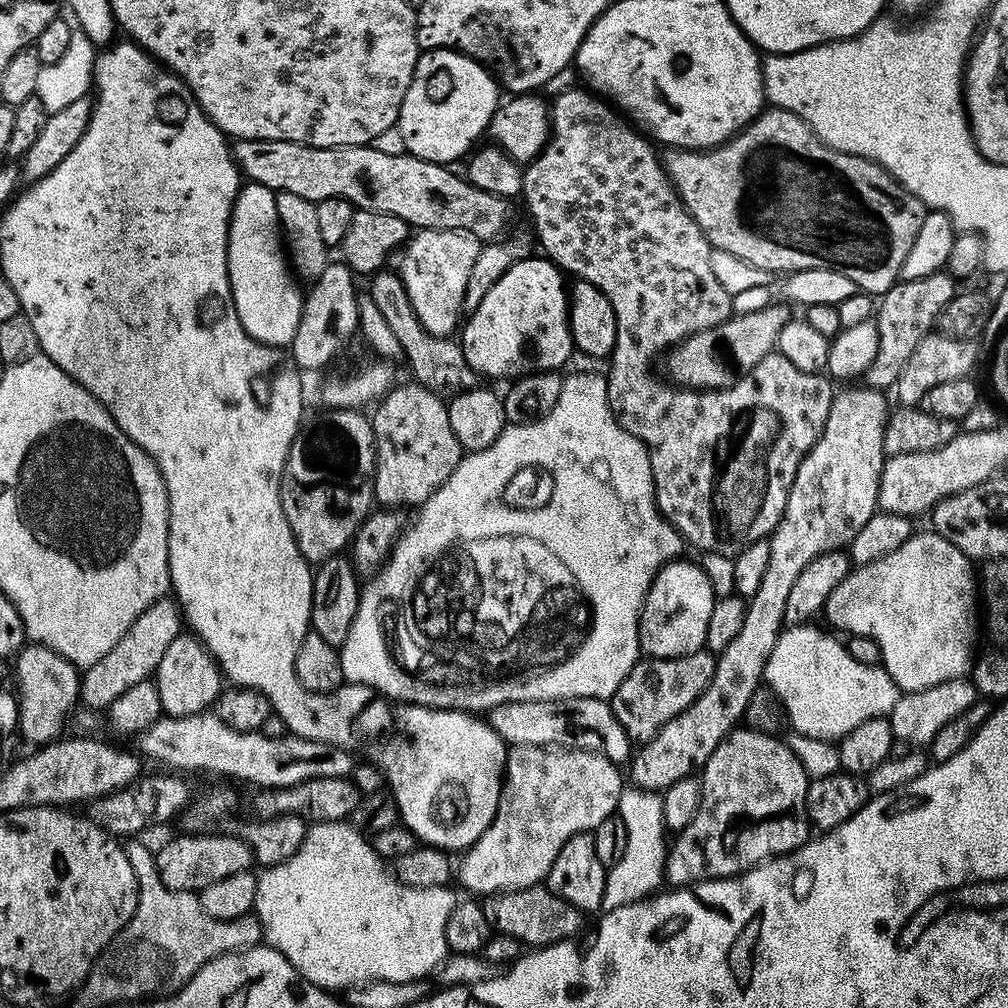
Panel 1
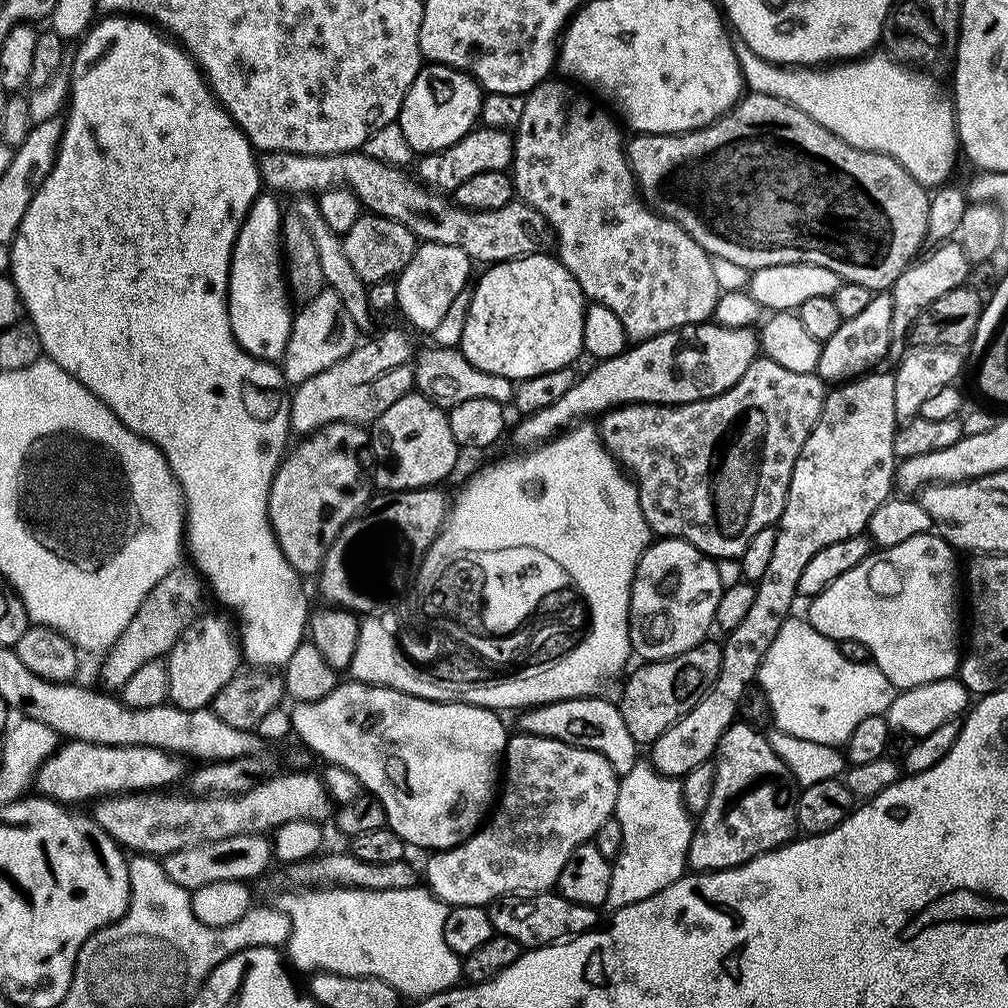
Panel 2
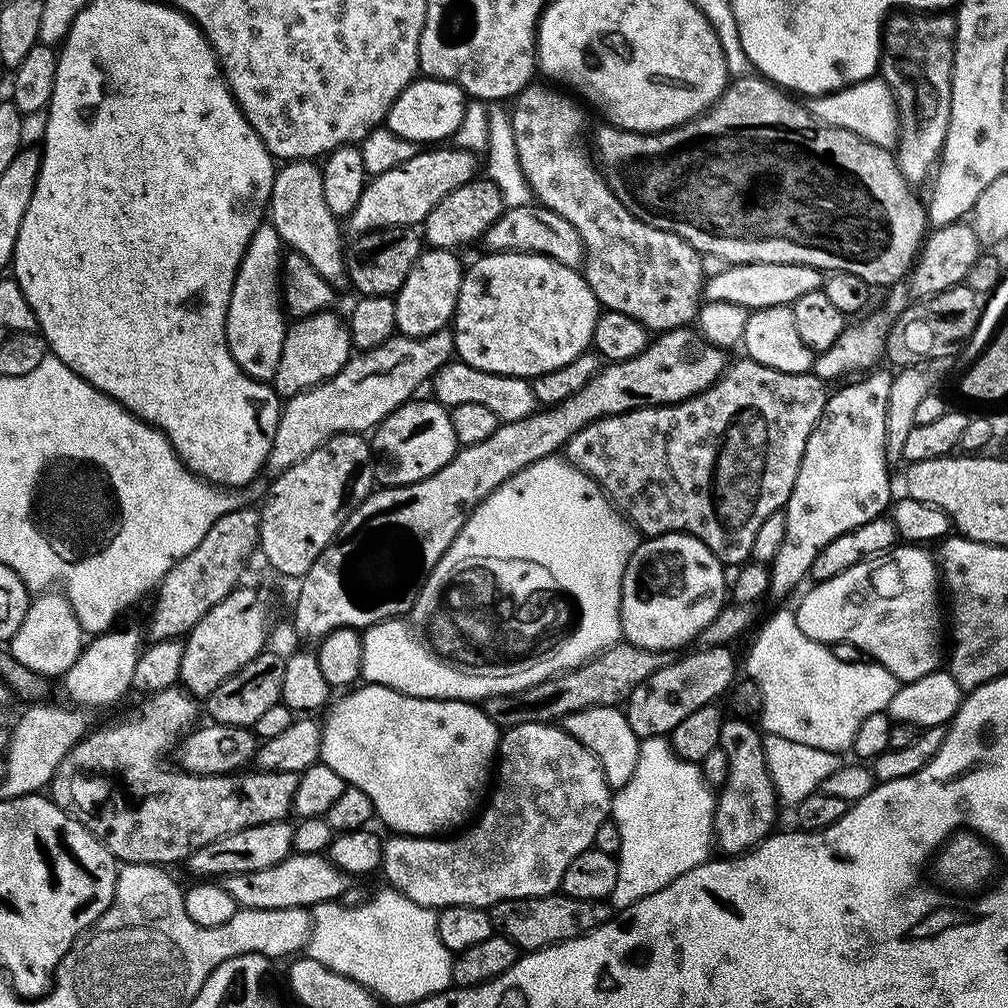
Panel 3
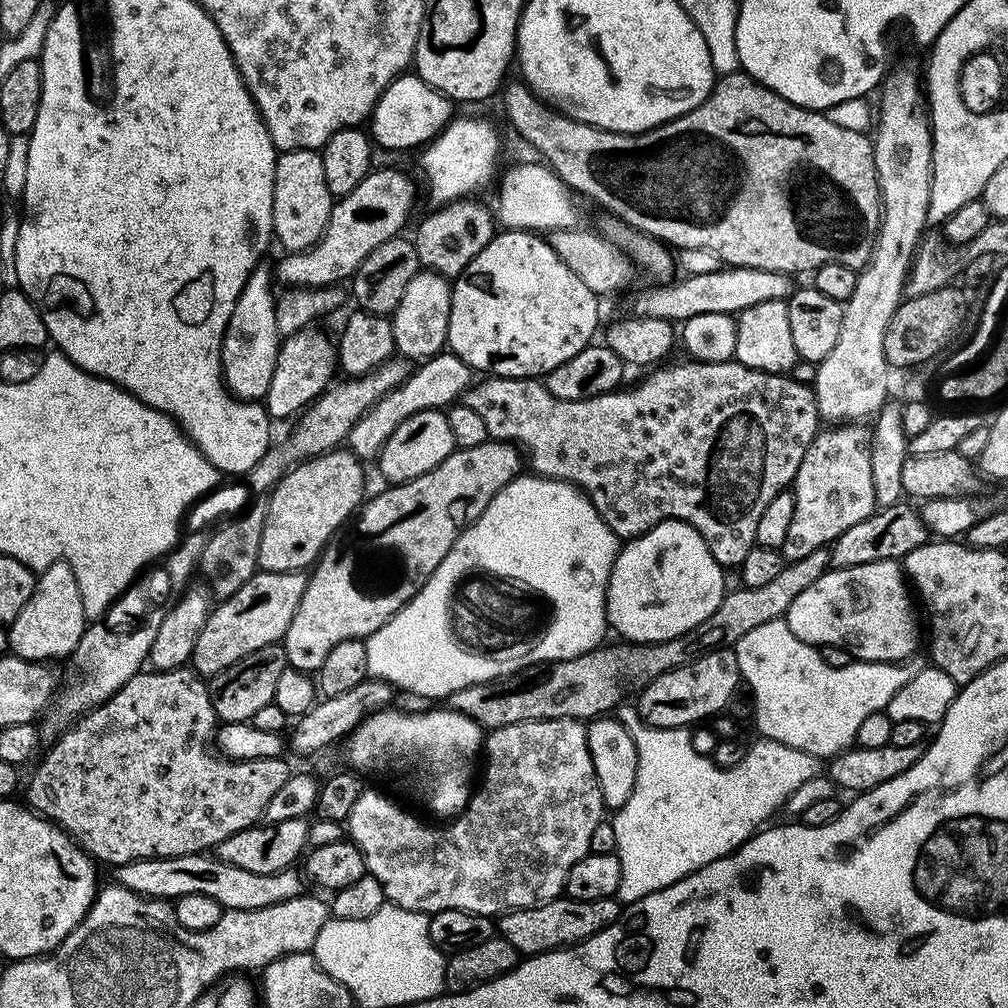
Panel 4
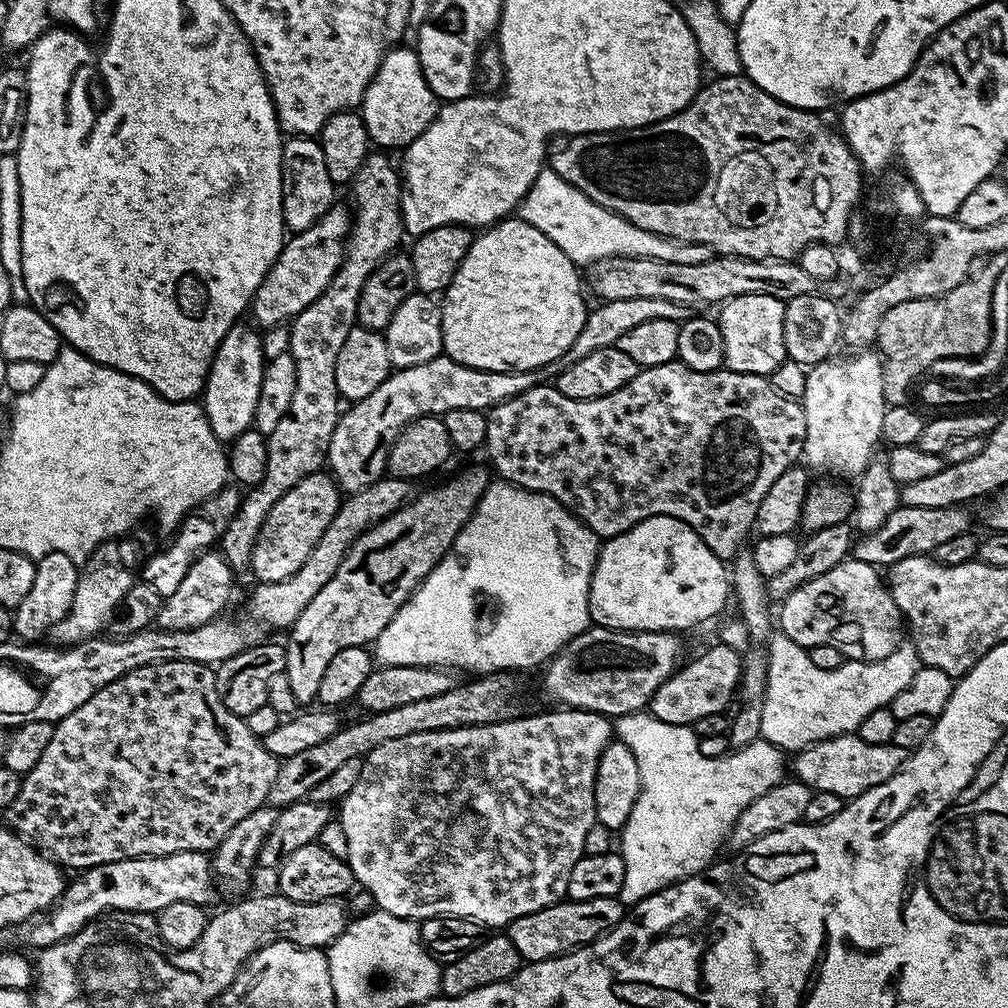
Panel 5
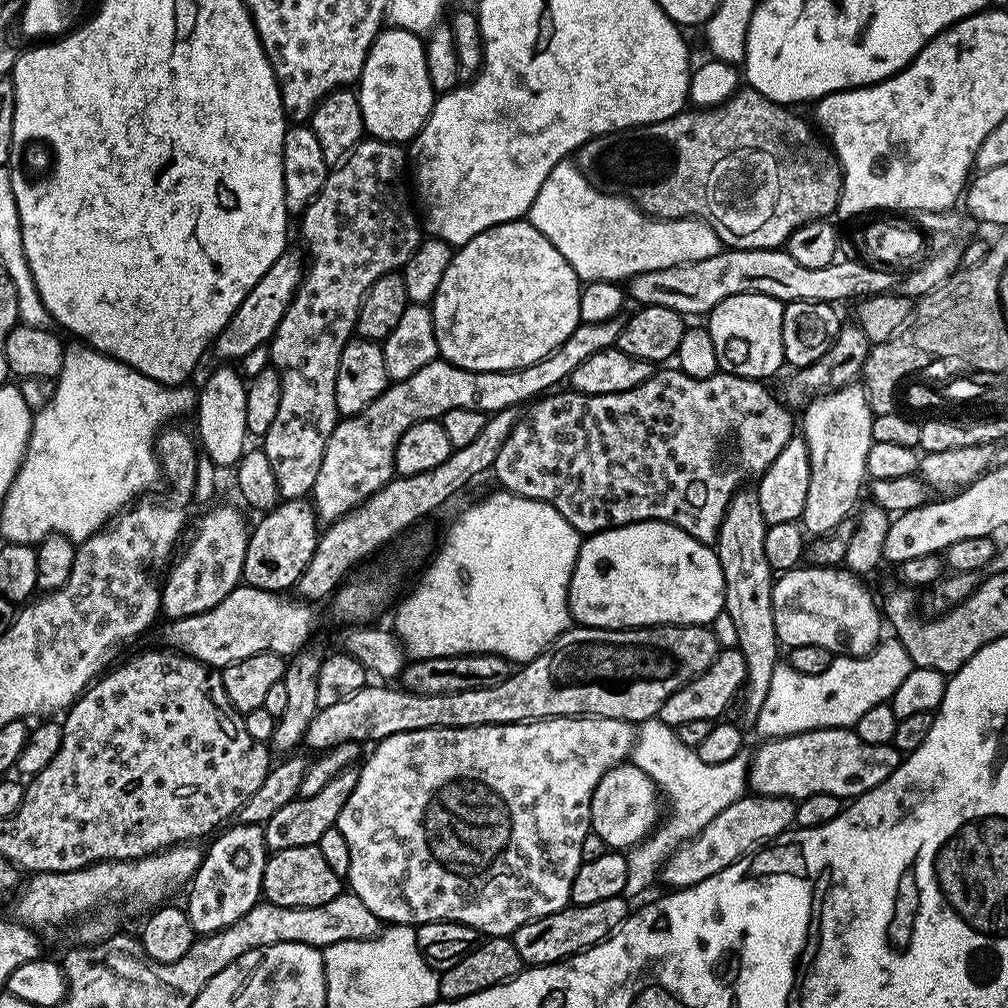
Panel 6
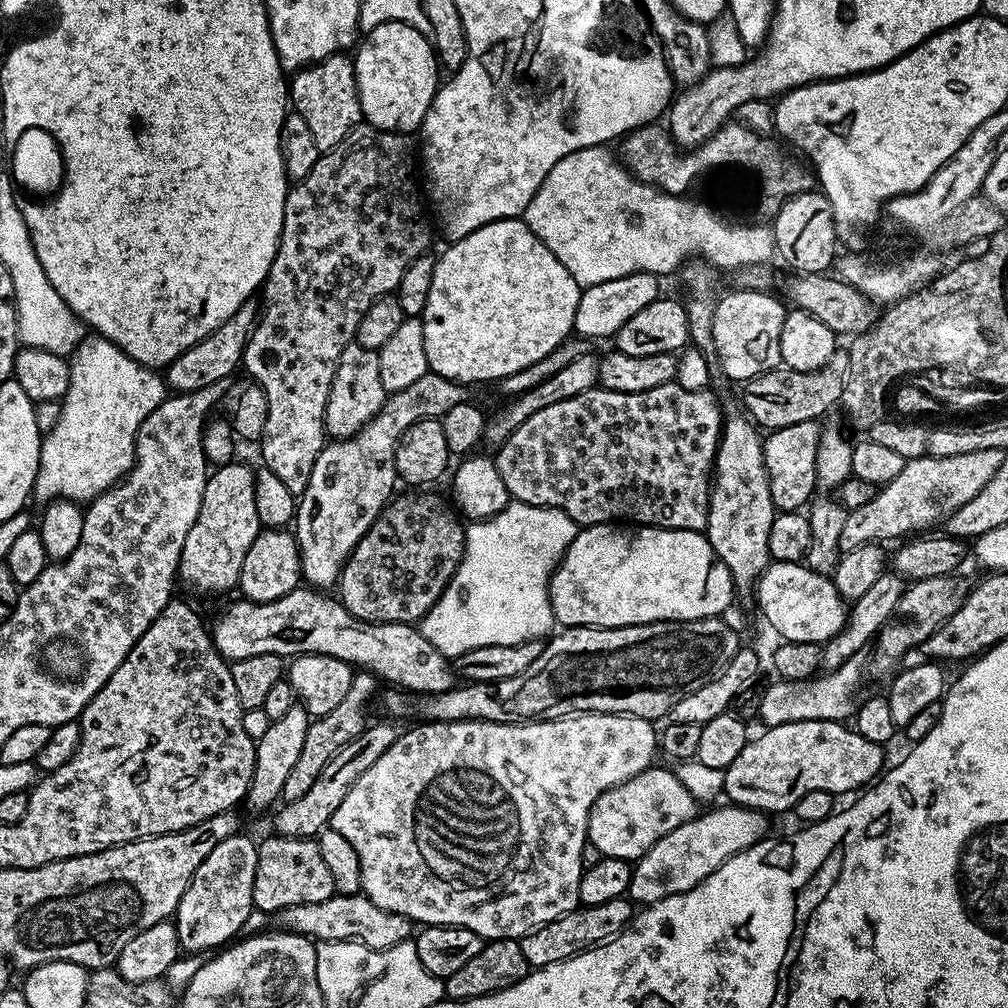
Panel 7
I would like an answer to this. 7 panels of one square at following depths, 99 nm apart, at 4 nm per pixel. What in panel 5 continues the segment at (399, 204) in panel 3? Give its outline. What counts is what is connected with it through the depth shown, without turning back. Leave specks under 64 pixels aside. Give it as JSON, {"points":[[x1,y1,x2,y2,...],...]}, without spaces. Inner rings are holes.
{"points":[[333,206,326,210,326,214,322,214,318,222,314,222,314,226,285,239,284,247,272,263,271,270,252,295,250,316,261,329,287,325,298,314,302,314,310,302,319,298,326,286,330,286,334,274,344,261,344,249,350,231,350,212,347,207,344,208]]}

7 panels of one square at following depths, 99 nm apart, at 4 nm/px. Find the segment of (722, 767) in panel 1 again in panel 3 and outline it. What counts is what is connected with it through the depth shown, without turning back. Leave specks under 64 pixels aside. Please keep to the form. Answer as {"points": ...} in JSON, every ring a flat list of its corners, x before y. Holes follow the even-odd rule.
{"points":[[739,718,725,719,720,735,721,750,730,762,730,774,724,787,716,797,716,813,712,823,712,835,717,849,721,848,725,857,739,856,765,840,777,827,776,808,778,801,770,770,766,766,766,754,761,733,752,729,753,725]]}

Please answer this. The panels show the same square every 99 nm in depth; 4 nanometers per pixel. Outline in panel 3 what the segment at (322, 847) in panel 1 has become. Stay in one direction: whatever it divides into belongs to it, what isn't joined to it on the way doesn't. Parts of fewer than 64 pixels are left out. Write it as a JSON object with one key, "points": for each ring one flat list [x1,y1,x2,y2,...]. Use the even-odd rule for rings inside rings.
{"points":[[383,891,373,900,356,904,353,908,343,908,343,903,340,902,329,902,317,904,311,909,312,937,308,940,306,956,309,960,322,962,346,978,354,978,359,984,365,984,381,1001,415,1006,419,1000,453,987,453,953,448,952,446,946,442,946,442,938,438,938,438,922,433,909,418,902,410,902,410,898,401,892]]}

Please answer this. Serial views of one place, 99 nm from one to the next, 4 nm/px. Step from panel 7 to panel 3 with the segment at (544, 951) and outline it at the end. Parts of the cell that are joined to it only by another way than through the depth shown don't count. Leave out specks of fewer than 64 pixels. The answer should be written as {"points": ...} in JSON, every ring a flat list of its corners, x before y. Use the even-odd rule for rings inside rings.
{"points":[[563,894,535,896,525,900,503,900,492,905,492,927,497,933,510,938,525,953,549,948,563,940,573,940,592,932,612,919,614,909,608,900,575,900]]}

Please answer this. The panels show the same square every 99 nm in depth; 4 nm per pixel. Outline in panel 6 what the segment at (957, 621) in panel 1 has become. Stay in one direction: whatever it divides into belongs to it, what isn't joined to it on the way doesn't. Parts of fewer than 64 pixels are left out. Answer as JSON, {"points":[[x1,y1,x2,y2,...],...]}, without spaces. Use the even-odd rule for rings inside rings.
{"points":[[797,566,781,572,772,585,774,626,781,645,826,646,834,654,864,656,882,639,882,612,857,573,836,566]]}

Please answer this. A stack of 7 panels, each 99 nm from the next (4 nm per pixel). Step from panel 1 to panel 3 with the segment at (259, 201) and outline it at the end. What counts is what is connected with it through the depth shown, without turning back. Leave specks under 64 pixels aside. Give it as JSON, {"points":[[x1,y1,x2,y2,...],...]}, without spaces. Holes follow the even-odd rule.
{"points":[[271,222,258,226,254,238,250,238,250,246,246,246,246,254,240,263,236,281,230,294,230,306,226,314,226,342,234,362,247,376,256,380,270,382,278,370,278,358,282,358,282,342,286,331,286,311,281,299,282,273,282,241,278,230,274,230]]}

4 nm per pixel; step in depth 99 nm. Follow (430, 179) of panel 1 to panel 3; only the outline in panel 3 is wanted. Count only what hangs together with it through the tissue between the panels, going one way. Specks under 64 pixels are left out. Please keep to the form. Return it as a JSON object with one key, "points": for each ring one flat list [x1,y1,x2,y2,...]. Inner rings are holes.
{"points":[[529,202,517,208,505,207,498,222,494,222,494,226,490,226,490,230,486,230,482,244,483,247,486,246,485,249,488,252,539,252,541,256,550,258,567,268,579,269,584,262,584,243,582,238,578,238,578,232,574,230,574,226,570,226,570,222,566,222,566,218,562,218,562,214,554,214,554,210,536,202]]}

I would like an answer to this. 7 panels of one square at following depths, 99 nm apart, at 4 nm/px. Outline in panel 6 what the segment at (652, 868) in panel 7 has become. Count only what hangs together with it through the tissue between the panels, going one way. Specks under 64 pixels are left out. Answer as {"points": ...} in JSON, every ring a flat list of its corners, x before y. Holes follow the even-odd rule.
{"points":[[745,794,739,796,718,818,713,818,693,840,679,844,660,870,659,879,665,880,669,889,689,888,714,874,726,870,741,856,747,856,753,850,774,842,783,832,789,831,796,822,797,801,787,796,758,796]]}

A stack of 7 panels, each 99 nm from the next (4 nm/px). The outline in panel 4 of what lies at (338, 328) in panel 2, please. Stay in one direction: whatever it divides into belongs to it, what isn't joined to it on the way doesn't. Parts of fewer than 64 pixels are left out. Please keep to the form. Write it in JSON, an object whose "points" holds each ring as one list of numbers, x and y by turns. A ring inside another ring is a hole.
{"points":[[305,330,283,337,274,366,274,378,270,378,270,390,262,401,273,421,299,417,333,383,332,371,335,373,338,368,335,343,314,331]]}

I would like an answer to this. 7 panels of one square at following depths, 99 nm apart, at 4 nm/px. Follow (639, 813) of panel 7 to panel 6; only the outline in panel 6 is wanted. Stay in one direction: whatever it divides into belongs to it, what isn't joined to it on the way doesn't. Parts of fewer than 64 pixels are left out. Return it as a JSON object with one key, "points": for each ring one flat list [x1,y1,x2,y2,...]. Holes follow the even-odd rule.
{"points":[[631,762,616,764,610,770,606,770,606,774,602,774,602,778,598,782,590,802,590,818,592,819,590,830,594,834,598,834,599,838,602,838,602,841,607,844,609,849,631,850,635,848,641,840,645,840,648,836,652,835,661,816,661,793,658,791,653,780,637,764]]}

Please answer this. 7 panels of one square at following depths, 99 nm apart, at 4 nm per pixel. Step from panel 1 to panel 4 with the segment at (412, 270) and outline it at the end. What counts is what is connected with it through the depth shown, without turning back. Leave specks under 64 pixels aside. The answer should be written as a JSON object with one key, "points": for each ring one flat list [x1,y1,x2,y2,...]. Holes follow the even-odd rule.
{"points":[[427,270,417,272,410,286,406,286,406,294,402,294,402,302,398,302,390,317,394,326,396,352,401,357,412,362,423,362,447,345,451,301,452,284,449,277]]}

